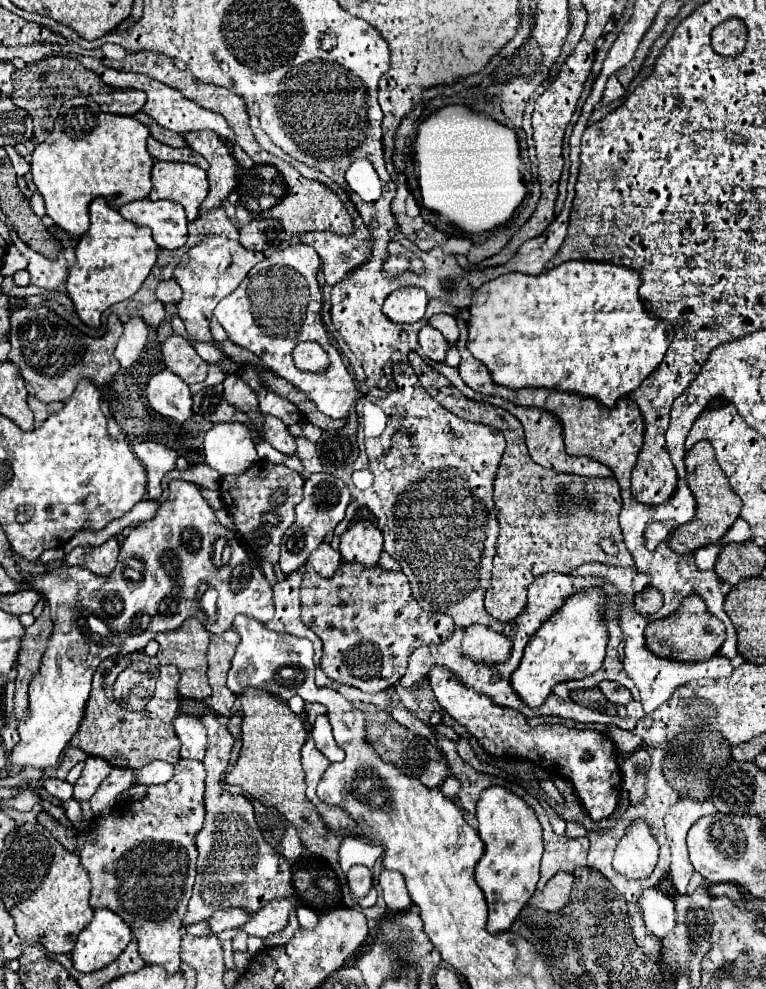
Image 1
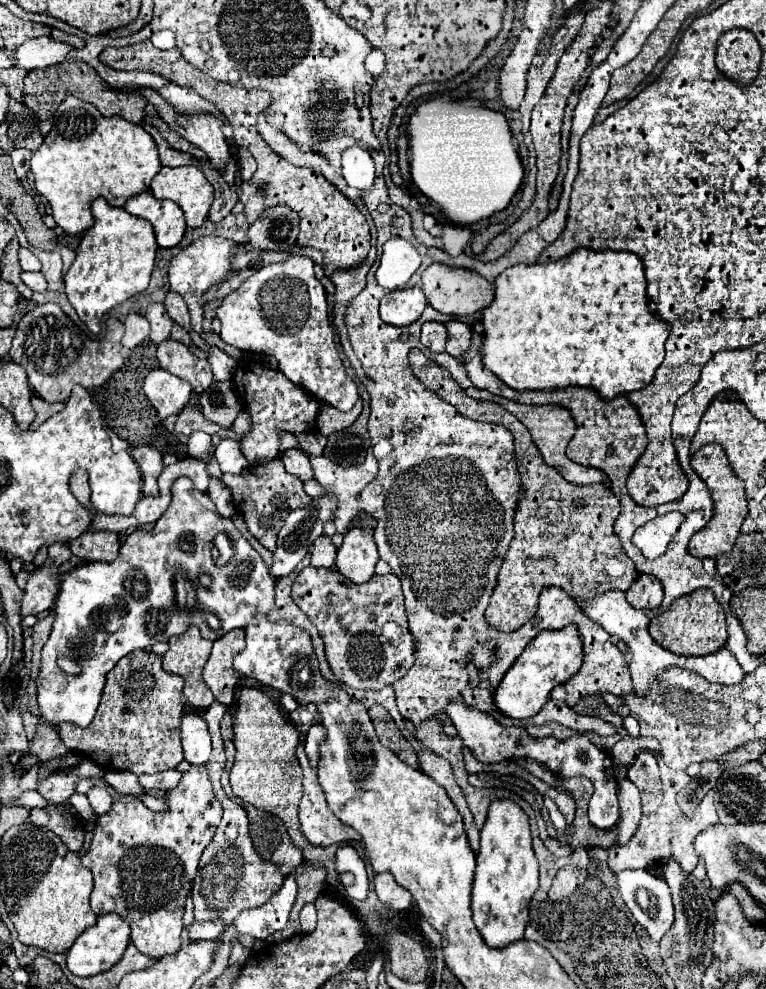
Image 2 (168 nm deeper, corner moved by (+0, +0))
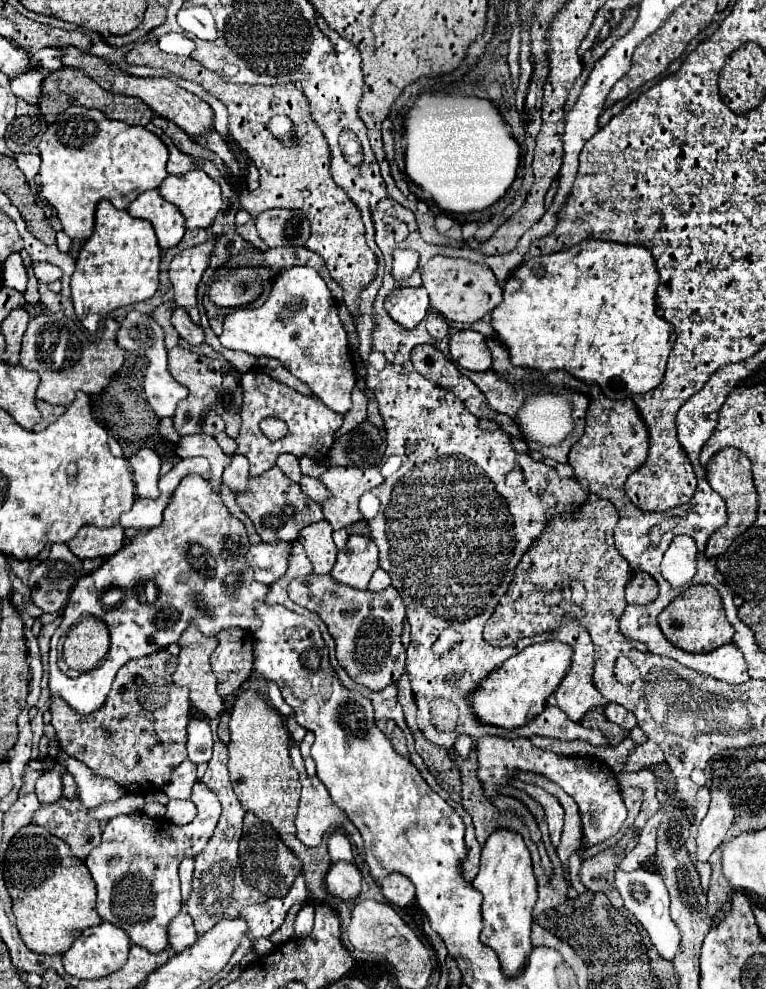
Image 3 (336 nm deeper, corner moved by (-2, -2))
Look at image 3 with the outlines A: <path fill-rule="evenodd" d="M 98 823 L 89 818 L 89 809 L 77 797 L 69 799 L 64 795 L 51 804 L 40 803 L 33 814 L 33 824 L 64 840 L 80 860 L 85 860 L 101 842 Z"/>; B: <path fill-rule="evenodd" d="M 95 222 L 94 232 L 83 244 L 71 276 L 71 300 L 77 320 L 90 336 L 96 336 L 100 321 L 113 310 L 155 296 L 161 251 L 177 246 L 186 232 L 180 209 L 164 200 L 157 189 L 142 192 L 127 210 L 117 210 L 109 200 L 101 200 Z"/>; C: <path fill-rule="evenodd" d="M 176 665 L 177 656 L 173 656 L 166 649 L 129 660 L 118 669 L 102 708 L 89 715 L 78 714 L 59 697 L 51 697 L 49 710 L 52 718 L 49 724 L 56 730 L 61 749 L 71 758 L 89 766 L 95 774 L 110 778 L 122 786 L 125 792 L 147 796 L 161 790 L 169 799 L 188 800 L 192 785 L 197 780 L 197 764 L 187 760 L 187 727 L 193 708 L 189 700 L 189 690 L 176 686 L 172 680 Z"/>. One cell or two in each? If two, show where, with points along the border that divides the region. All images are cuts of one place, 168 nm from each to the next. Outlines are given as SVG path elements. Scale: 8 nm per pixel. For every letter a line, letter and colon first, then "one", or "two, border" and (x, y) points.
A: one
B: two, border (126, 211), (134, 217), (146, 219), (151, 224), (161, 250)
C: two, border (186, 759), (171, 772), (169, 778), (161, 786), (161, 789)

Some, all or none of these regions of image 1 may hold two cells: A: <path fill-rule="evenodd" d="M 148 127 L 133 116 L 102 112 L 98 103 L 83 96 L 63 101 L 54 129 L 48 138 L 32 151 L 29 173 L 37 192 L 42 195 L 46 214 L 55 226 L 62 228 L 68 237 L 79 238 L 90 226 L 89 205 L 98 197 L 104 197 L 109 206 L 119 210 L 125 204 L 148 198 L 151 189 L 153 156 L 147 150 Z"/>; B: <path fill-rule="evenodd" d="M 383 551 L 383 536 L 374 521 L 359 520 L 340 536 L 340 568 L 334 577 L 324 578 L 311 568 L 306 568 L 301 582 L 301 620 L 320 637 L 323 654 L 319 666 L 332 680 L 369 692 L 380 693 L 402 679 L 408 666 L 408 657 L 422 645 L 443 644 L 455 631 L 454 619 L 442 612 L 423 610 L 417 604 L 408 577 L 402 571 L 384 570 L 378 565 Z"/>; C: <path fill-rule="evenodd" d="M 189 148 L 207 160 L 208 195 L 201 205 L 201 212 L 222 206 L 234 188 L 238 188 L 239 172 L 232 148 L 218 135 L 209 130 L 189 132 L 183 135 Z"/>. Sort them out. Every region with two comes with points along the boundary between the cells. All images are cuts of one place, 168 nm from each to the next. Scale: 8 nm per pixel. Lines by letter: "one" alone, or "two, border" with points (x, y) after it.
A: one
B: two, border (342, 562), (344, 560), (358, 562), (368, 566), (377, 563)
C: one

